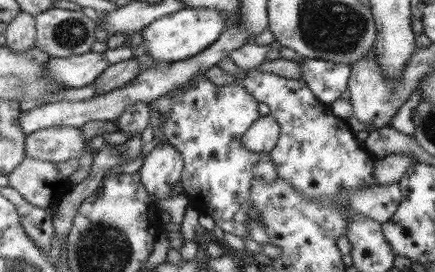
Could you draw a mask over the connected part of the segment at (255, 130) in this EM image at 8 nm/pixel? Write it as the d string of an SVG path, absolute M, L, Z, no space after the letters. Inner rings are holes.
M268 114L252 122L252 126L240 138L240 144L254 154L270 154L278 142L278 136L280 136L280 126L276 124L276 118Z

